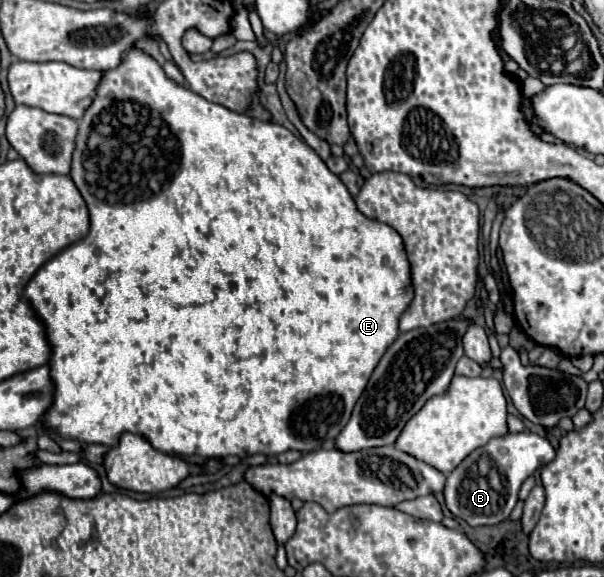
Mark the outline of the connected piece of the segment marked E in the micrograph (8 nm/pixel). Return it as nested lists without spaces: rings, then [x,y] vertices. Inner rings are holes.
[[[129,48],[117,68],[105,70],[101,74],[101,82],[97,86],[95,100],[91,102],[91,106],[85,110],[85,114],[79,120],[79,132],[77,132],[77,138],[75,138],[75,150],[73,150],[73,162],[71,162],[69,176],[75,182],[77,190],[81,192],[81,196],[83,196],[83,200],[89,208],[89,220],[91,220],[89,234],[83,240],[79,240],[79,242],[71,244],[69,248],[65,248],[63,252],[59,252],[57,256],[53,256],[47,264],[43,264],[23,290],[23,296],[31,302],[31,308],[35,310],[35,314],[39,316],[39,320],[45,326],[47,342],[51,346],[49,376],[51,376],[51,382],[53,382],[55,390],[53,390],[51,408],[41,416],[41,424],[45,428],[53,428],[61,438],[79,440],[79,442],[85,442],[85,444],[107,444],[107,446],[117,446],[121,434],[127,430],[127,432],[133,432],[133,434],[143,434],[161,452],[175,452],[175,454],[183,454],[183,456],[197,454],[197,456],[203,456],[203,458],[281,454],[285,450],[313,452],[325,440],[337,438],[337,434],[349,422],[353,406],[355,406],[357,398],[361,396],[361,392],[365,390],[373,368],[377,366],[379,358],[385,354],[387,346],[391,346],[391,342],[397,338],[397,334],[399,334],[399,314],[403,314],[403,310],[407,308],[407,302],[411,302],[409,262],[407,262],[407,256],[405,256],[405,250],[403,250],[403,242],[401,242],[399,234],[395,234],[395,230],[391,230],[391,226],[375,222],[375,220],[359,214],[351,194],[347,192],[347,188],[339,180],[339,176],[331,174],[329,168],[325,166],[325,162],[303,140],[299,140],[293,132],[289,132],[287,128],[283,128],[279,124],[261,122],[261,120],[253,120],[247,114],[231,112],[229,108],[225,108],[221,104],[215,104],[215,102],[209,102],[203,96],[195,94],[193,90],[189,90],[185,86],[179,86],[175,80],[167,78],[167,74],[157,64],[157,60],[153,56],[149,56],[147,52],[143,52],[141,48]]]

